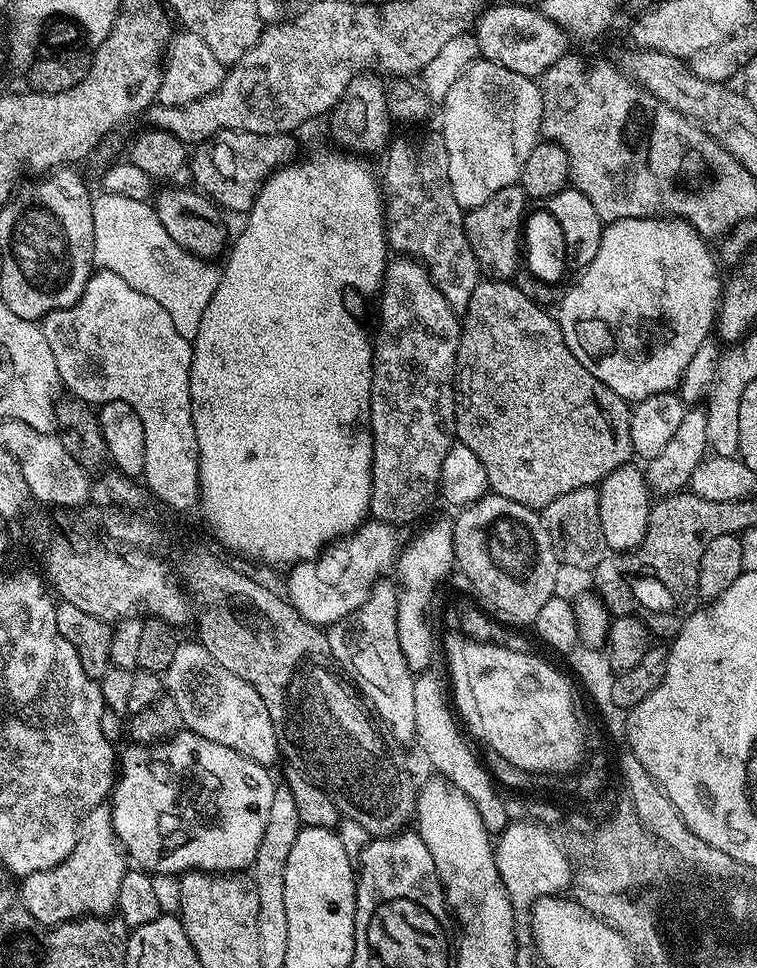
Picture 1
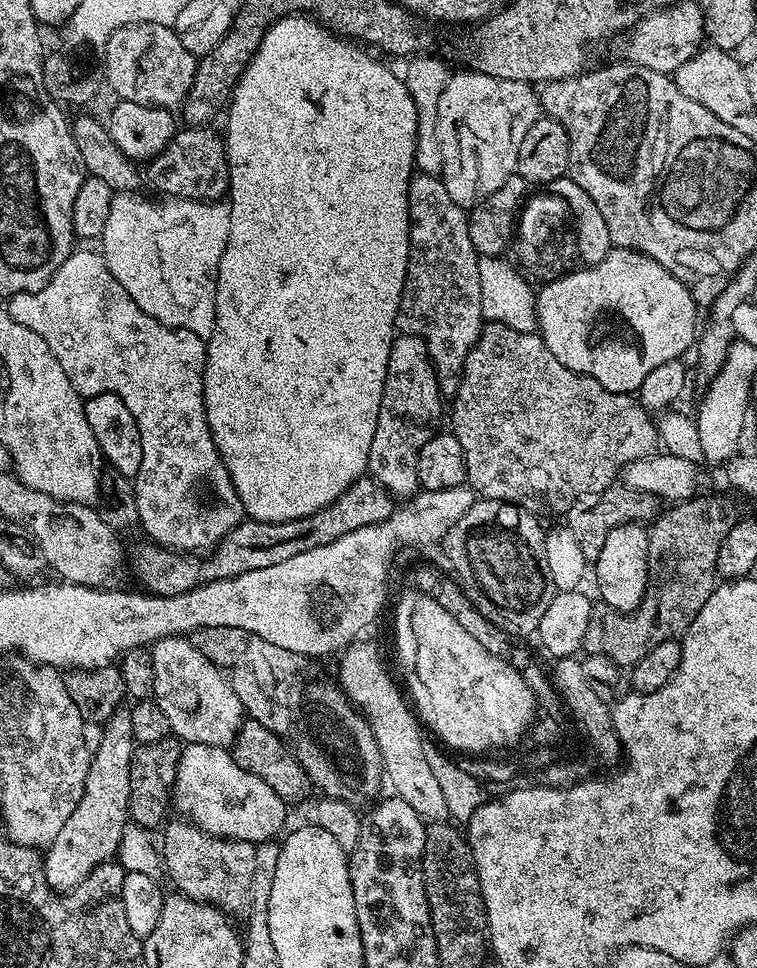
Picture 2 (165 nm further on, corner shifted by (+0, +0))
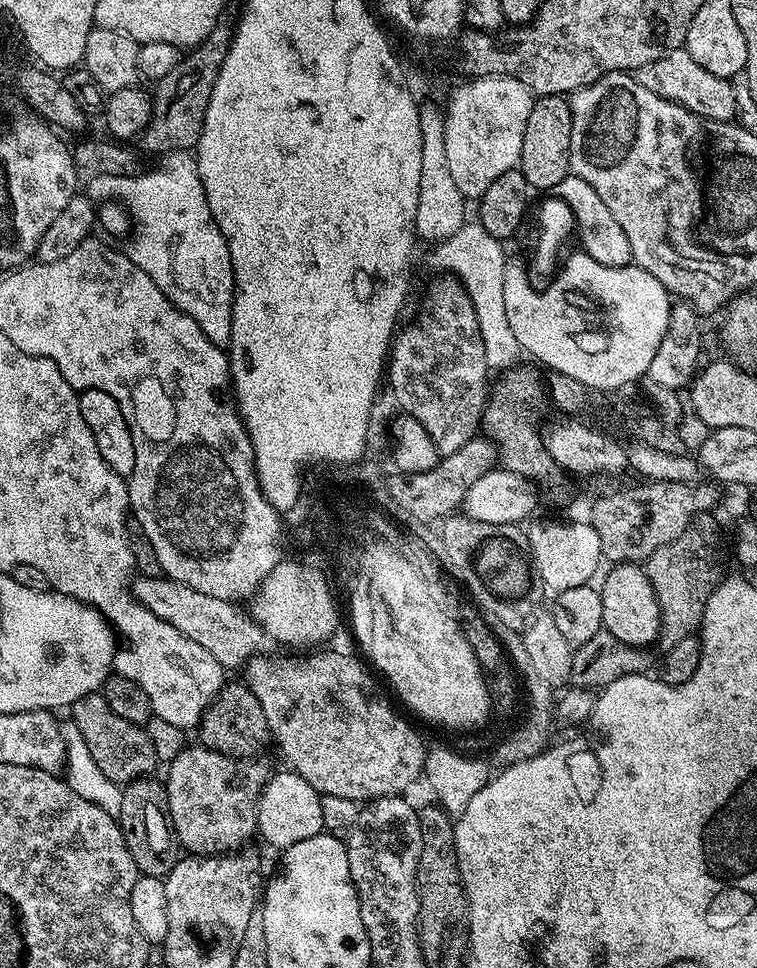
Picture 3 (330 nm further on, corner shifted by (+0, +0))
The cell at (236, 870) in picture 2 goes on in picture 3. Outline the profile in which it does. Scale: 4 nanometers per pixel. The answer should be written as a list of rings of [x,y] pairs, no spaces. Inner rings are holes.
[[[203,746],[185,748],[167,765],[168,816],[172,820],[172,831],[176,833],[177,845],[185,853],[197,856],[215,856],[237,851],[249,843],[251,836],[257,835],[256,803],[260,801],[260,791],[268,783],[270,769],[264,758],[235,760],[221,752]]]

